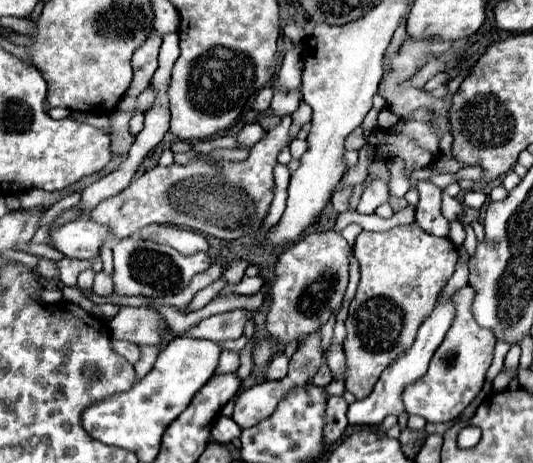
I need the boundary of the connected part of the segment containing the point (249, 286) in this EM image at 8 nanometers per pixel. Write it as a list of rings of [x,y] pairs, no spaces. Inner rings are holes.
[[[244,276],[236,286],[226,286],[222,290],[222,294],[228,294],[228,292],[234,292],[234,294],[256,294],[262,286],[264,286],[264,278],[260,278],[260,276],[256,276],[256,278]]]

